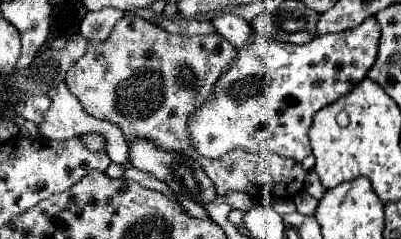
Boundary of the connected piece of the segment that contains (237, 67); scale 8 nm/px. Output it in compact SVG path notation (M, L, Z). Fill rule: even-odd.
M374 18L364 20L358 28L352 28L348 32L316 36L316 40L304 46L276 42L254 30L250 44L238 50L228 70L218 78L212 96L190 116L188 132L194 150L204 158L222 158L236 148L252 154L268 150L276 152L282 158L302 162L306 156L312 154L308 142L308 128L314 112L348 94L366 76L368 68L376 60L378 38L380 26L374 26Z

